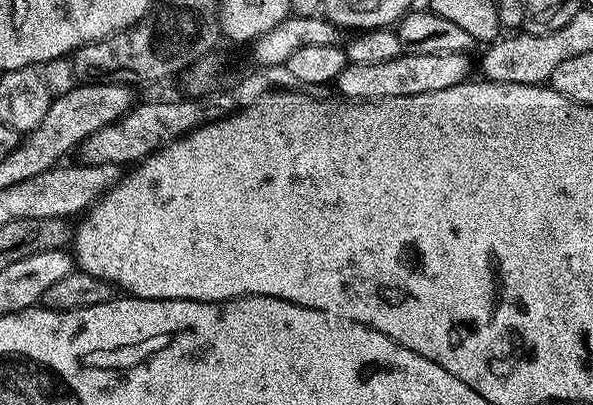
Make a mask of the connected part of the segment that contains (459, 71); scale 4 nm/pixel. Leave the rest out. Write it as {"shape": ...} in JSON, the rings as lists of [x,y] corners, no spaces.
{"shape":[[[405,52],[385,64],[349,64],[334,80],[334,89],[340,90],[347,100],[370,100],[393,96],[417,96],[421,92],[441,92],[441,88],[453,88],[468,81],[471,62],[466,53],[441,52],[440,54],[416,54]]]}

